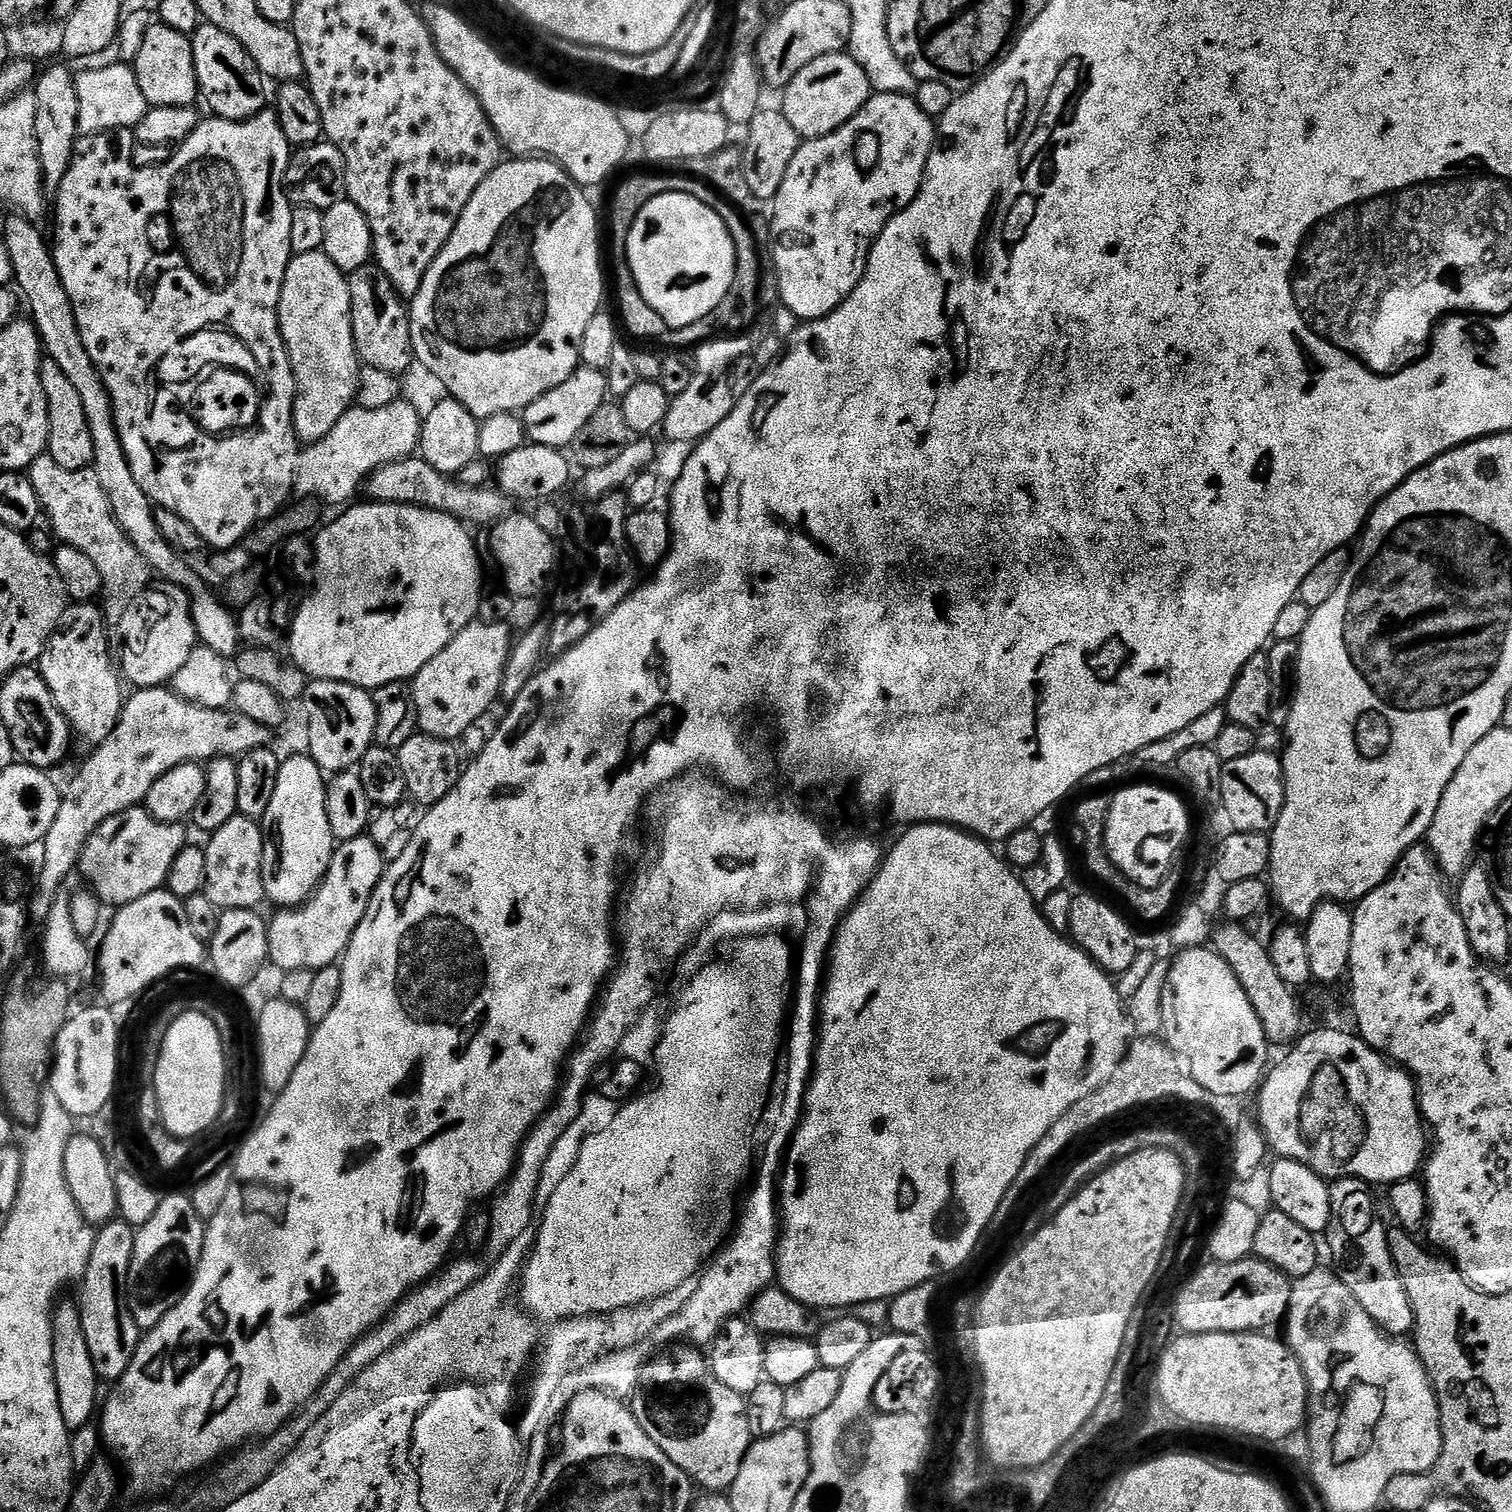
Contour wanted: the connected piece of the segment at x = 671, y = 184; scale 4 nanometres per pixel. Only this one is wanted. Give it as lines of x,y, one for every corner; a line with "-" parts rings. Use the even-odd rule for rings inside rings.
687,174
681,176
628,176
616,188
616,193
611,193
610,208
612,204
612,236
614,239
621,241
624,235
627,235
630,226
634,222
634,218
638,218
638,214
642,210
642,206
646,206
646,202
650,202
650,198
658,198
667,192
688,192
694,198
698,198
698,202
702,202
706,206
710,206
710,210
714,210
718,214
718,218
722,218
722,222
726,226
726,230
732,236
732,240
744,240
744,262
752,262
755,260
758,245
755,238
752,237
751,230
748,228
748,221
737,209
733,208
719,192
708,187
703,180
694,180

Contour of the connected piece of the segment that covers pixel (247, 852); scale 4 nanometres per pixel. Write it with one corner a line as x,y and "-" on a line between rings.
237,814
234,818
230,818
230,822
226,822
226,826
218,826
218,830
211,833
207,837
208,844
203,845
204,858
206,860
205,874
204,874
204,886
202,889
202,895
206,898
210,898
210,902
214,902
214,906
218,910
242,910
243,908
251,908
253,910
259,909
260,903
265,903
266,897
264,895
264,883
262,882
262,854
264,853
264,829
259,823
245,816

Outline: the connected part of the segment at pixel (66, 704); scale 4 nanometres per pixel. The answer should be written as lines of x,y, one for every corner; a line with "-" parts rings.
73,603
65,607
56,631
46,642
38,661
38,671
46,682
58,710
68,719
75,743
84,754
90,754
114,730
124,711
125,693
120,693
121,677
114,667
114,652
110,647
110,632
104,628
104,616
95,603

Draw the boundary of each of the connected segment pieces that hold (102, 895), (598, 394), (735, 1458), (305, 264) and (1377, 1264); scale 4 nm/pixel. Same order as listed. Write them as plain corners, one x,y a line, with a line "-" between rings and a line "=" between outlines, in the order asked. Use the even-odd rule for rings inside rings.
143,806
127,808
114,818
106,818
106,822
102,822
102,826
98,826
98,830
94,830
94,834
90,834
86,846
80,854
79,875
84,875
85,882
89,884
85,885
104,906
129,904
142,898
142,894
161,891
167,883
170,866
174,866
174,858
178,858
178,854
186,847
182,829
180,824
158,822
=
579,367
576,373
562,386
554,386
542,398
530,402
530,406
522,409
522,419
524,421
524,435
531,443
550,446
561,450
567,449
578,438
578,430
598,414
598,410
609,399
608,378
604,372
599,372
593,368
=
680,1342
656,1352
640,1369
636,1391
630,1397
630,1407
638,1426
650,1434
650,1439
687,1474
693,1485
700,1484
712,1494
731,1489
738,1470
754,1442
750,1434
748,1404
730,1386
722,1386
712,1373
707,1355
699,1347
=
322,250
293,256
282,282
278,314
296,383
292,426
301,445
316,444
353,407
360,383
362,365
354,346
348,276
=
1349,1178
1335,1181
1329,1187
1330,1222
1326,1239
1328,1252
1332,1255
1334,1271
1340,1277
1347,1295
1380,1329
1393,1338
1404,1338
1404,1335
1415,1329
1414,1310
1406,1294
1404,1280
1398,1274
1394,1258
1388,1245
1388,1228
1382,1221
1376,1220
1376,1204
1372,1201
1373,1189
1364,1180

